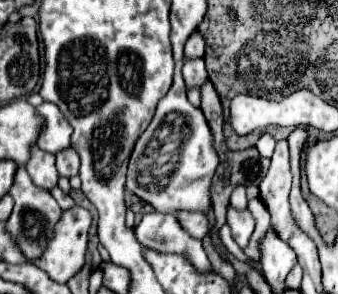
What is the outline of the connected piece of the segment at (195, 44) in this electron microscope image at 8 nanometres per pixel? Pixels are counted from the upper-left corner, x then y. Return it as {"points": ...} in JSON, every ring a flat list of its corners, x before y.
{"points":[[192,33,192,37,188,39,186,43,186,49,184,49,184,57,186,59,200,59,204,57,204,39,196,33]]}

